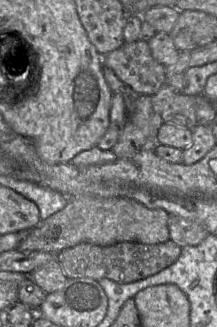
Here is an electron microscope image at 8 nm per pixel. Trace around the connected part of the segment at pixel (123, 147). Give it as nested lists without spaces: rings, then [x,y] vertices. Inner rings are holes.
[[[139,95],[134,111],[128,115],[126,123],[121,128],[118,141],[111,151],[117,158],[130,158],[141,151],[154,151],[159,145],[157,133],[162,124],[161,114],[155,113],[152,108],[151,96]]]

